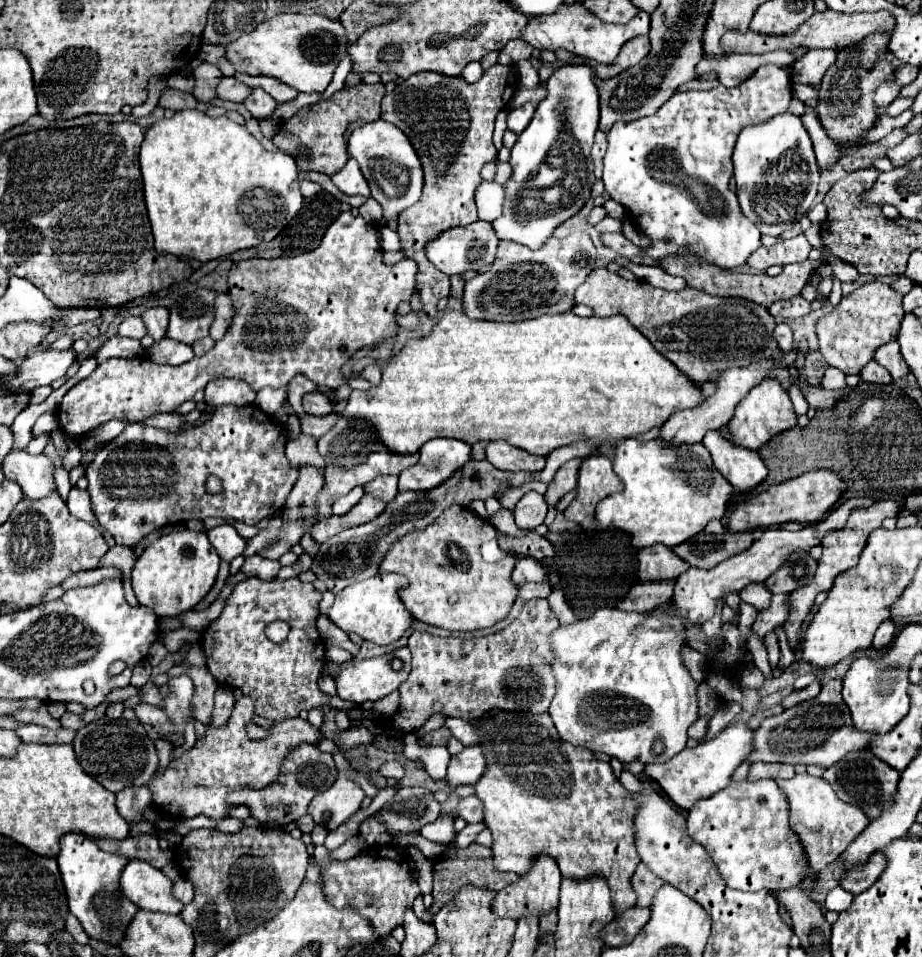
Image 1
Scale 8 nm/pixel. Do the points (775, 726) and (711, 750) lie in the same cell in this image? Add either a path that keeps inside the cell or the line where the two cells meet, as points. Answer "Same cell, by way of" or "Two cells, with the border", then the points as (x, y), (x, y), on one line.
Two cells, with the border (744, 762), (745, 757), (747, 757), (747, 755), (751, 753), (751, 751), (753, 750), (753, 739), (755, 730)

